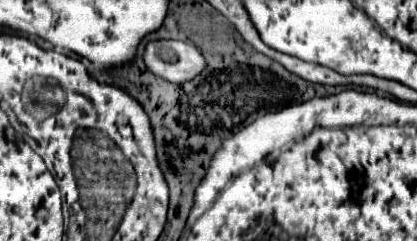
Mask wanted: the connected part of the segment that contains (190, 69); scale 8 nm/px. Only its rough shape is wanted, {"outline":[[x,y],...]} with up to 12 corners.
{"outline":[[151,41],[145,65],[167,81],[201,75],[207,61],[191,43]]}

